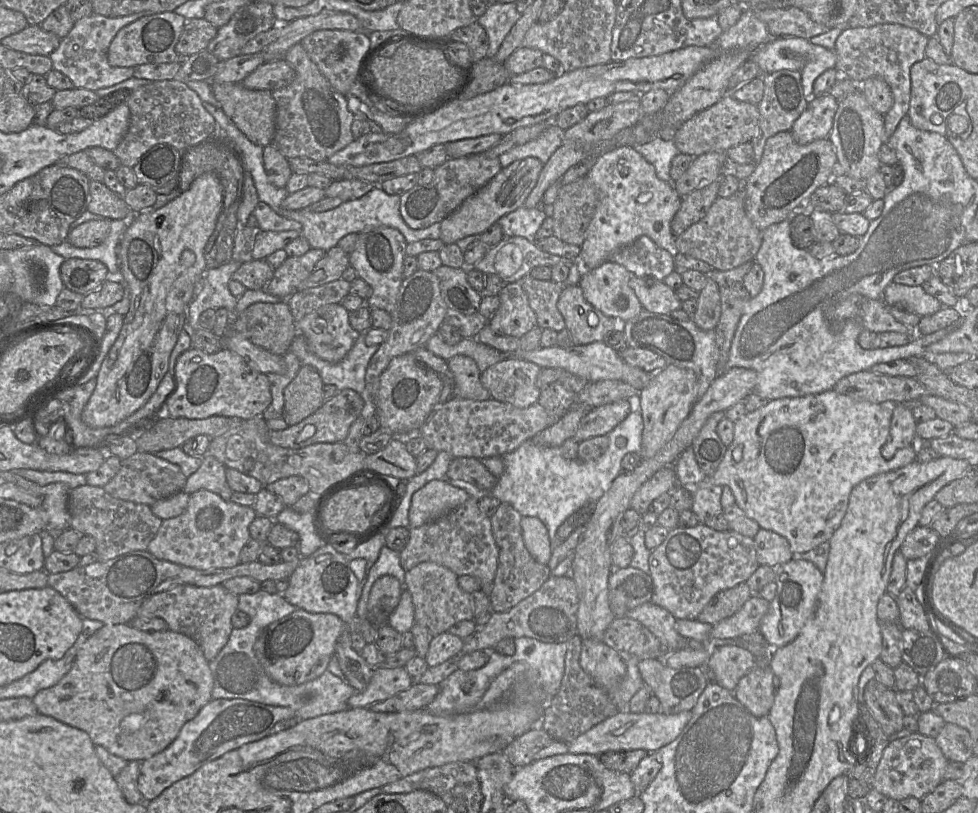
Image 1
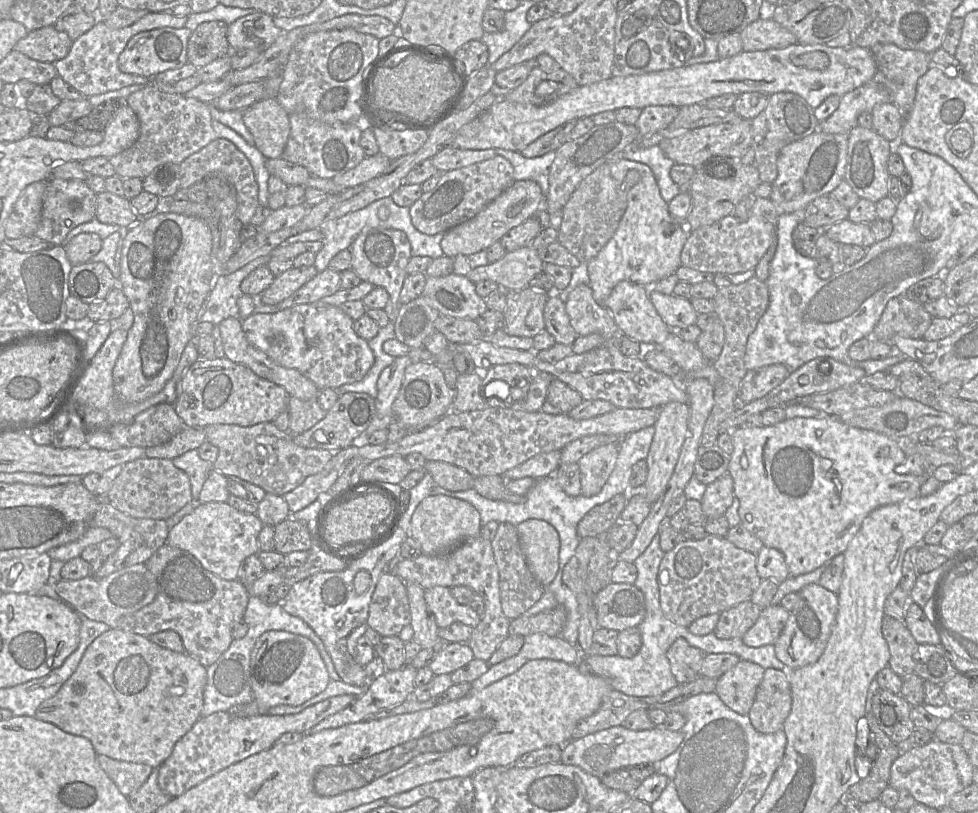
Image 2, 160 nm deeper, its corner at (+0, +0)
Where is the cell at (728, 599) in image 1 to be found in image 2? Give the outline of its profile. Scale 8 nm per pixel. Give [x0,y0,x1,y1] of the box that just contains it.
[714,599,761,639]

